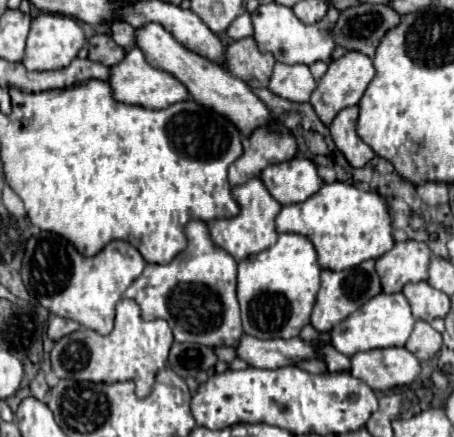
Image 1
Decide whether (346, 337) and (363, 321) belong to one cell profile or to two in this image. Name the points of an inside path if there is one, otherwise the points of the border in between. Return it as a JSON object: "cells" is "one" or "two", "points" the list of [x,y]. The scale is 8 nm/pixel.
{"cells":"one","points":[[357,332]]}

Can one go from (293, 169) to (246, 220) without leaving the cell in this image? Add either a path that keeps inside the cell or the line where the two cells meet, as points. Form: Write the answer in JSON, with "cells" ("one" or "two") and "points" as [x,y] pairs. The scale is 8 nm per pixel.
{"cells":"two","points":[[260,177],[268,192],[274,197],[274,200],[277,200],[283,207]]}

